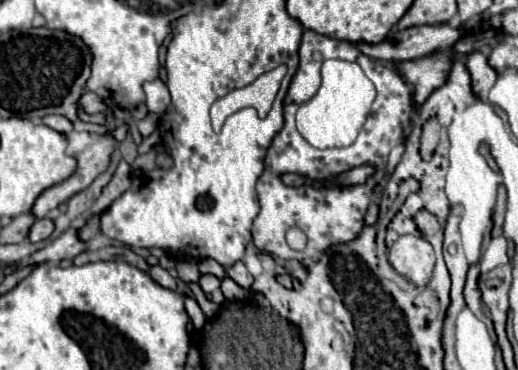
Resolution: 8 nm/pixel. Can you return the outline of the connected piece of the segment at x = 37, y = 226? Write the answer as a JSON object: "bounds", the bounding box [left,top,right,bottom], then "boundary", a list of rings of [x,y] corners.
{"bounds":[29,219,53,243],"boundary":[[[39,219],[39,221],[35,221],[33,225],[31,225],[31,229],[29,229],[29,241],[33,241],[33,243],[37,243],[37,241],[43,241],[43,239],[47,239],[51,233],[53,233],[53,221],[51,219]]]}

